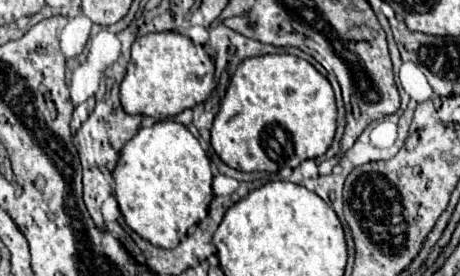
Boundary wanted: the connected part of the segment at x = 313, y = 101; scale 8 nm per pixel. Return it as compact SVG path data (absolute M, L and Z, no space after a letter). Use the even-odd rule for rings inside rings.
M266 54L244 60L234 72L220 112L212 126L212 148L230 168L242 172L278 172L282 166L296 168L308 158L324 156L330 148L338 126L334 90L310 62L292 54Z

